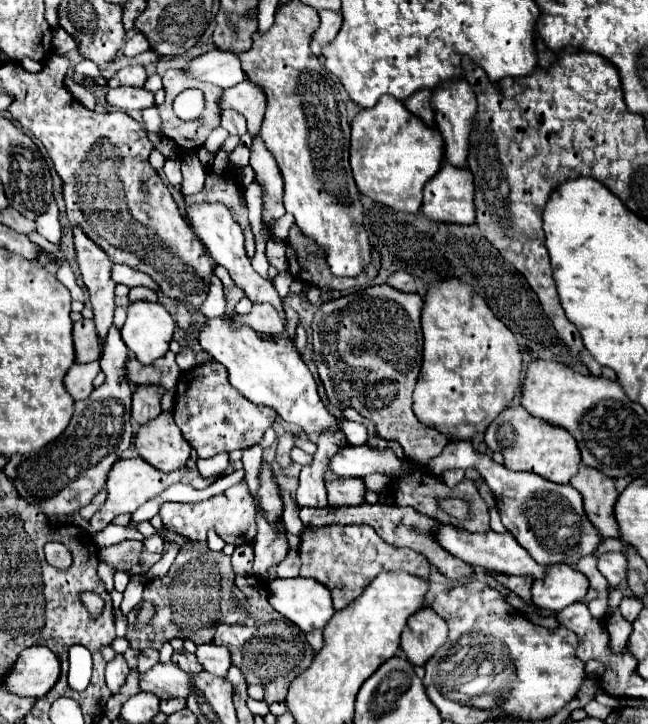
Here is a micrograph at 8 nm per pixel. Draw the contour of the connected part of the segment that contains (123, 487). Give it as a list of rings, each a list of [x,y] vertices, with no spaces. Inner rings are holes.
[[[128,458],[128,460],[118,460],[112,470],[108,472],[108,480],[106,480],[106,488],[108,488],[108,498],[106,498],[106,506],[102,506],[92,518],[90,518],[90,526],[100,532],[102,528],[106,528],[112,518],[116,514],[132,514],[136,512],[144,502],[148,502],[150,498],[154,498],[156,494],[164,492],[168,486],[172,484],[178,484],[178,482],[186,482],[186,484],[192,484],[194,488],[202,490],[206,486],[210,486],[218,476],[212,476],[212,478],[204,478],[196,468],[180,468],[180,470],[174,470],[170,474],[164,474],[162,470],[156,470],[154,466],[146,464],[146,460],[142,458]]]

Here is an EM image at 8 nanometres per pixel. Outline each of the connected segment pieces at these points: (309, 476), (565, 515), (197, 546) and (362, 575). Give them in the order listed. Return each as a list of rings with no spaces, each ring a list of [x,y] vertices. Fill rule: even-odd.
[[[212,318],[206,328],[200,332],[198,342],[202,350],[212,354],[212,358],[224,364],[230,372],[230,384],[254,404],[266,404],[278,412],[278,416],[290,424],[296,424],[306,436],[316,444],[314,464],[304,466],[300,474],[300,488],[296,494],[298,506],[322,508],[328,504],[323,478],[324,466],[328,466],[330,456],[348,446],[346,436],[342,436],[340,420],[330,414],[318,396],[316,382],[304,360],[300,358],[298,348],[294,346],[294,336],[288,338],[262,338],[250,328],[232,330],[232,318]]]
[[[452,440],[438,456],[434,456],[434,460],[428,462],[428,468],[436,478],[440,478],[444,470],[454,468],[478,470],[478,474],[488,480],[488,486],[496,496],[496,508],[502,524],[542,566],[560,562],[576,566],[578,558],[592,554],[602,542],[596,528],[584,514],[582,496],[570,484],[552,484],[538,474],[508,470],[506,466],[496,464],[488,454],[476,452],[470,440]]]
[[[188,542],[180,548],[174,564],[170,566],[168,574],[164,578],[154,578],[146,582],[144,588],[144,600],[150,602],[156,608],[156,614],[150,618],[152,622],[146,628],[136,628],[136,612],[138,606],[128,614],[128,634],[132,648],[144,650],[144,648],[156,648],[160,650],[164,642],[172,640],[174,636],[182,640],[192,640],[196,644],[212,642],[216,626],[228,620],[242,622],[244,620],[244,594],[236,590],[234,586],[234,570],[230,564],[230,558],[224,552],[212,552],[206,542]]]
[[[332,524],[320,528],[306,528],[300,544],[300,560],[302,560],[300,576],[314,578],[326,588],[330,588],[336,610],[342,610],[350,602],[354,602],[380,570],[404,570],[424,580],[428,580],[430,576],[430,564],[422,554],[410,548],[396,548],[386,544],[384,540],[380,540],[380,536],[376,536],[374,528],[364,524],[358,526]]]

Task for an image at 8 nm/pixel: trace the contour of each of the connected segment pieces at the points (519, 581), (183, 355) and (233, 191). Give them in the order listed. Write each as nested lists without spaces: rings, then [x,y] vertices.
[[[492,574],[500,584],[504,584],[508,590],[512,590],[516,596],[520,596],[526,604],[530,602],[530,586],[534,580],[530,576],[506,576],[506,574]]]
[[[184,346],[176,356],[176,363],[182,372],[195,367],[195,353],[189,346]]]
[[[208,170],[208,184],[204,186],[204,190],[194,196],[186,196],[184,200],[186,200],[186,204],[222,202],[232,212],[236,222],[242,226],[244,238],[246,238],[246,254],[248,254],[248,258],[252,258],[254,256],[254,234],[252,234],[250,222],[246,218],[246,208],[240,206],[240,202],[238,202],[238,194],[240,194],[240,188],[238,188],[238,182],[234,176],[224,174],[224,176],[216,178],[216,174],[212,170]]]

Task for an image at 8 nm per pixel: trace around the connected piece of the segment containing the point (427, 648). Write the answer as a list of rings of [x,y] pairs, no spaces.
[[[422,608],[408,618],[400,646],[410,664],[424,666],[430,660],[430,656],[446,642],[446,638],[446,622],[440,616],[436,616],[430,608]]]

